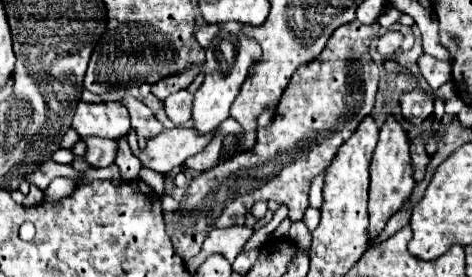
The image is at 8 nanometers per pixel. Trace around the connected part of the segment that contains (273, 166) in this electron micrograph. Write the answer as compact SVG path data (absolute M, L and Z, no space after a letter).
M351 21L341 25L331 35L331 45L325 45L321 53L323 59L319 59L319 63L301 65L293 73L287 89L281 95L273 123L265 129L259 129L253 151L231 157L227 163L223 161L211 171L195 177L195 187L187 189L179 211L165 213L167 235L171 237L175 253L181 259L197 255L205 235L209 235L211 229L243 225L243 215L259 199L275 199L277 203L285 203L289 207L291 221L303 217L305 209L309 207L311 179L329 167L329 159L333 159L337 147L341 147L341 139L345 139L345 135L357 127L357 119L373 111L379 69L369 55L369 43L373 37L377 37L379 29L379 23L363 25L359 21Z

